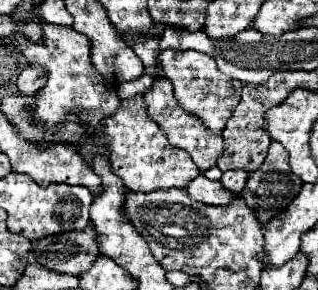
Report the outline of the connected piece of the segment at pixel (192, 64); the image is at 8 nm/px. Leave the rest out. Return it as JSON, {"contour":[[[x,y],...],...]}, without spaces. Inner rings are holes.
{"contour":[[[162,50],[160,52],[160,64],[164,68],[164,76],[172,82],[174,86],[174,96],[180,102],[180,106],[188,112],[194,114],[196,118],[204,120],[206,128],[212,134],[220,134],[232,116],[234,108],[240,102],[240,92],[242,92],[242,82],[236,82],[234,78],[228,78],[220,74],[216,62],[208,58],[208,54],[196,52],[196,50]]]}

